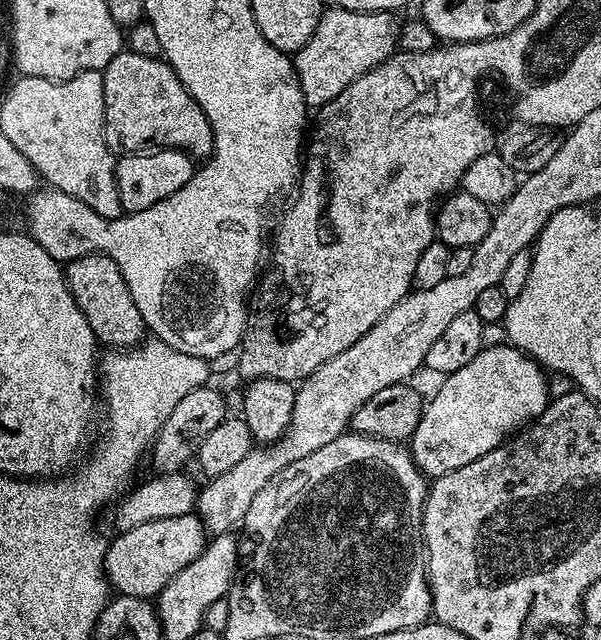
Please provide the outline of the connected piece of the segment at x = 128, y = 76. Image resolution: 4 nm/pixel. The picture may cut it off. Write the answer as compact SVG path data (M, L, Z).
M120 50L106 65L104 76L104 136L116 153L144 153L149 149L211 148L212 130L206 113L182 85L163 58L142 57Z

